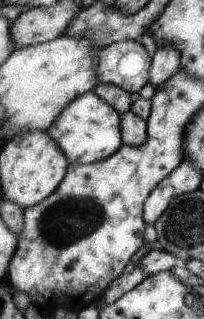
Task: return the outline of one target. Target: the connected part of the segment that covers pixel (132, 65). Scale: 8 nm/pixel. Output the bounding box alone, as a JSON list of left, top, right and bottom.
[98,41,152,94]

